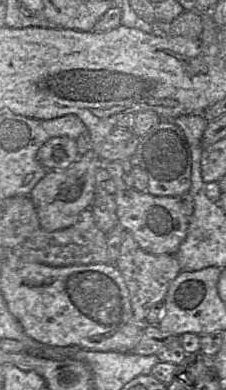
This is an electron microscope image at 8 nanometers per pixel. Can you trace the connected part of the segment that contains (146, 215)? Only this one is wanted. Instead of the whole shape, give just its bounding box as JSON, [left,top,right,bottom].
[104,161,188,255]

